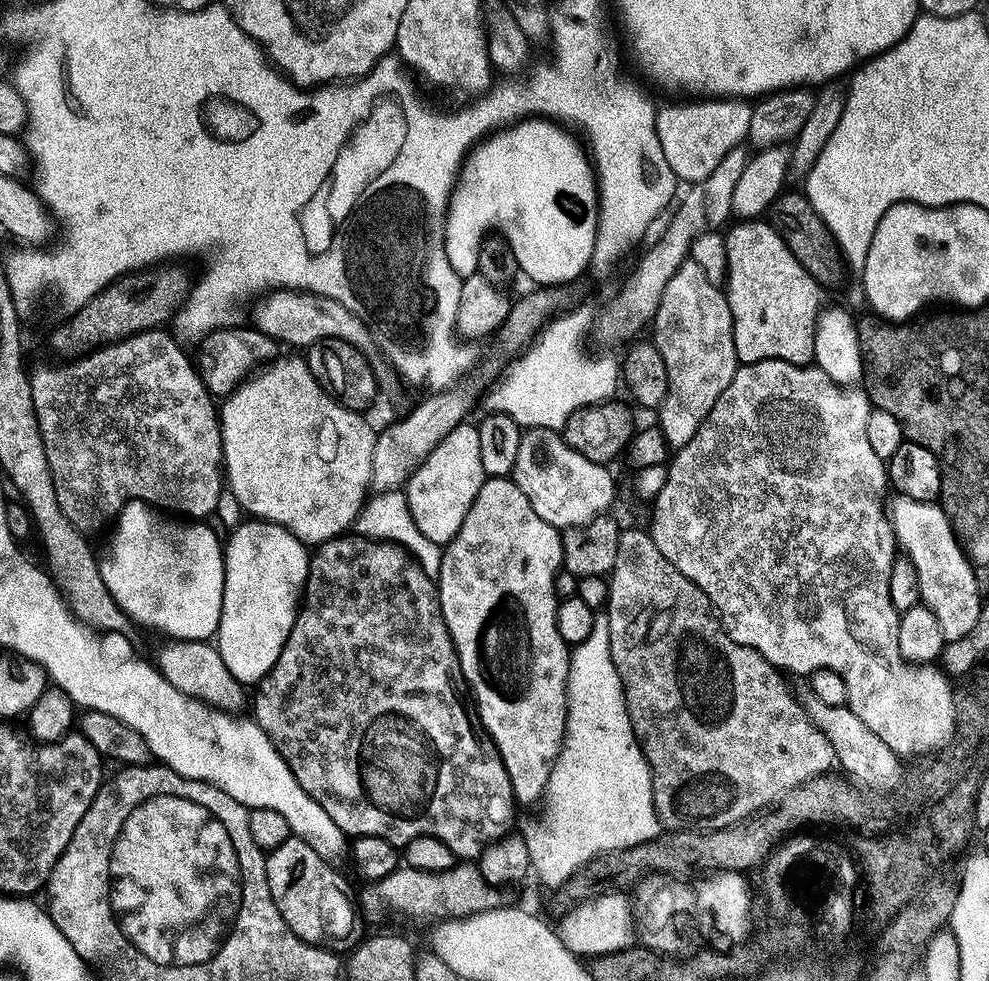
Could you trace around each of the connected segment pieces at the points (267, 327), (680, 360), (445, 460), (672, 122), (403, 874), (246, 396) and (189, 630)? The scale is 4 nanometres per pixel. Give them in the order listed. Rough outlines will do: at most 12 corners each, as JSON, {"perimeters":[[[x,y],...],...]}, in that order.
{"perimeters":[[[273,290],[254,327],[307,350],[338,340],[360,354],[378,345],[364,320],[316,292]],[[691,259],[652,319],[658,425],[687,445],[740,366],[725,291]],[[461,422],[404,487],[415,526],[457,536],[488,478],[478,426]],[[688,98],[656,114],[658,139],[691,186],[748,140],[744,98]],[[400,866],[369,883],[362,912],[436,920],[497,903],[479,867]],[[284,354],[219,405],[249,517],[305,545],[369,499],[376,432]],[[130,500],[98,563],[133,625],[215,637],[224,550]]]}

